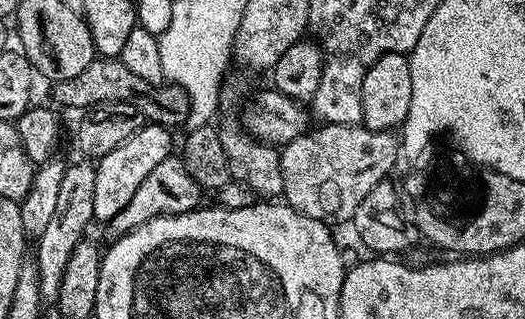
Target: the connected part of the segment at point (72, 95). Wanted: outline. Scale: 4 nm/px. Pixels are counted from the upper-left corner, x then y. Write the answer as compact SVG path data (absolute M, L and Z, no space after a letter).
M96 58L81 74L54 83L51 89L53 89L54 105L62 104L65 108L88 110L97 104L127 102L135 105L146 121L166 126L184 125L185 116L189 113L189 99L179 85L166 83L156 88L151 82L143 82L143 78L131 74L131 70L123 66L120 58Z

